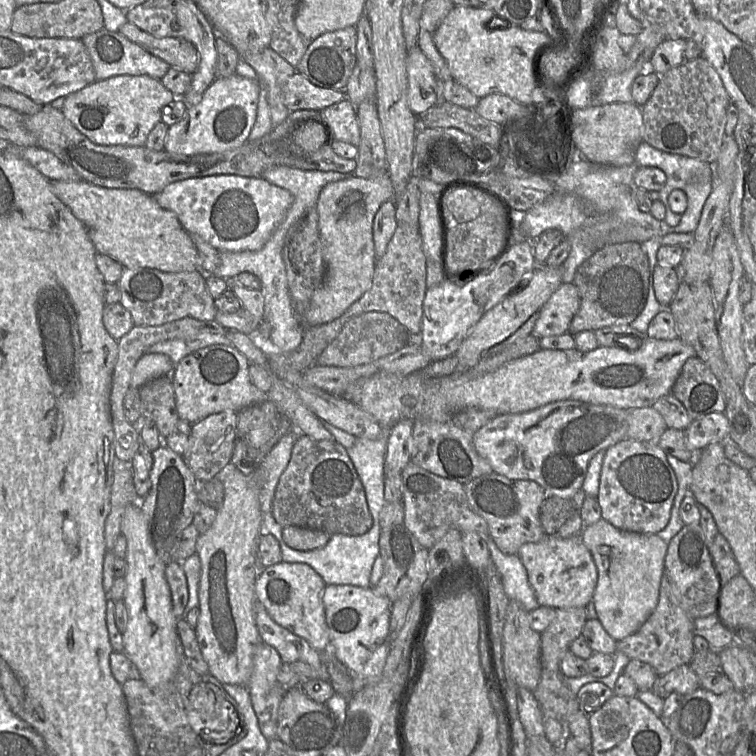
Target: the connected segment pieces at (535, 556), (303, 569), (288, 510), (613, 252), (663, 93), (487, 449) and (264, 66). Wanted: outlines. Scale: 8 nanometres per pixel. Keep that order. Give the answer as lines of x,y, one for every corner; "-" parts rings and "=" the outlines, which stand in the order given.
557,533
545,535
538,542
523,544
517,556
527,571
528,581
540,606
553,609
586,607
593,599
597,569
580,536
561,538
=
281,561
262,569
256,580
255,595
257,603
266,609
277,624
305,639
321,652
331,649
322,600
325,587
322,577
308,564
=
299,434
293,445
289,463
277,483
271,509
275,521
283,528
310,528
331,536
360,536
373,525
363,485
346,448
334,439
317,441
304,434
=
639,242
605,245
585,260
572,282
578,289
579,309
567,332
572,336
603,327
629,326
643,310
649,287
648,258
=
703,57
685,61
661,75
660,82
642,109
643,141
661,151
712,164
725,137
730,99
721,78
=
560,400
546,404
537,409
517,413
517,414
501,414
495,416
490,422
481,427
473,436
473,445
478,452
478,454
484,458
492,467
493,472
499,475
505,476
510,480
520,480
525,479
529,481
534,481
539,486
541,486
547,496
555,496
565,499
572,499
573,496
582,488
584,479
587,474
588,465
590,460
601,450
606,450
610,446
627,439
627,415
630,411
615,408
606,405
594,405
577,400
=
269,47
255,54
241,55
241,60
248,63
265,83
272,126
280,124
290,113
283,103
283,86
295,73
295,67

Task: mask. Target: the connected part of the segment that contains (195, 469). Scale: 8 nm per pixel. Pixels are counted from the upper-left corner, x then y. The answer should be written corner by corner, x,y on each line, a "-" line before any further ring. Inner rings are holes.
225,410
191,425
188,446
182,457
197,481
203,482
218,477
230,463
236,440
237,420
238,414
235,411

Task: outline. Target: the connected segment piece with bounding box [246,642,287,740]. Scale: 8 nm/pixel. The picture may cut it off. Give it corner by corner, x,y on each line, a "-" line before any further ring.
261,643
254,653
252,674
246,684
260,730
268,740
277,739
278,709
287,691
277,680
282,663
274,648

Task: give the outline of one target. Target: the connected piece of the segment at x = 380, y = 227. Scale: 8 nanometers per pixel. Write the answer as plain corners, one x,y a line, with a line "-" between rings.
393,199
383,202
375,213
372,235
376,260
382,257
397,227
396,205

